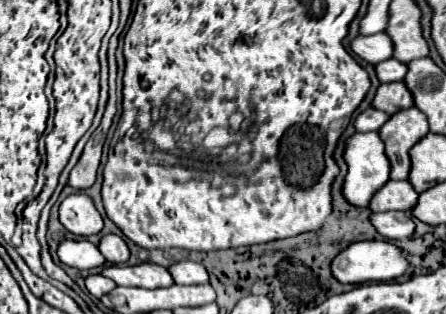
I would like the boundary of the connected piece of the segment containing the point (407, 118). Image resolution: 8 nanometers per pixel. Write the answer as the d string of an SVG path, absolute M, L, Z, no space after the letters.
M406 108L388 118L388 122L378 130L382 142L386 144L386 156L390 160L390 178L406 180L410 168L408 150L428 134L428 122L418 108Z

